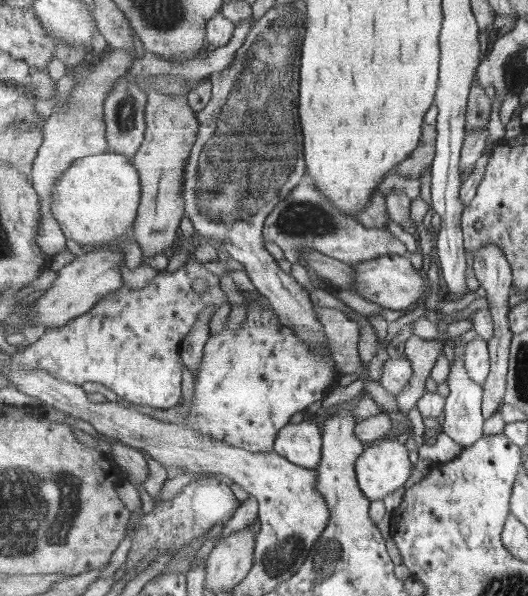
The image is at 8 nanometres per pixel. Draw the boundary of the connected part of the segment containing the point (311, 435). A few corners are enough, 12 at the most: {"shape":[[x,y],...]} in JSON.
{"shape":[[311,418],[288,424],[275,450],[295,465],[317,469],[323,431]]}

